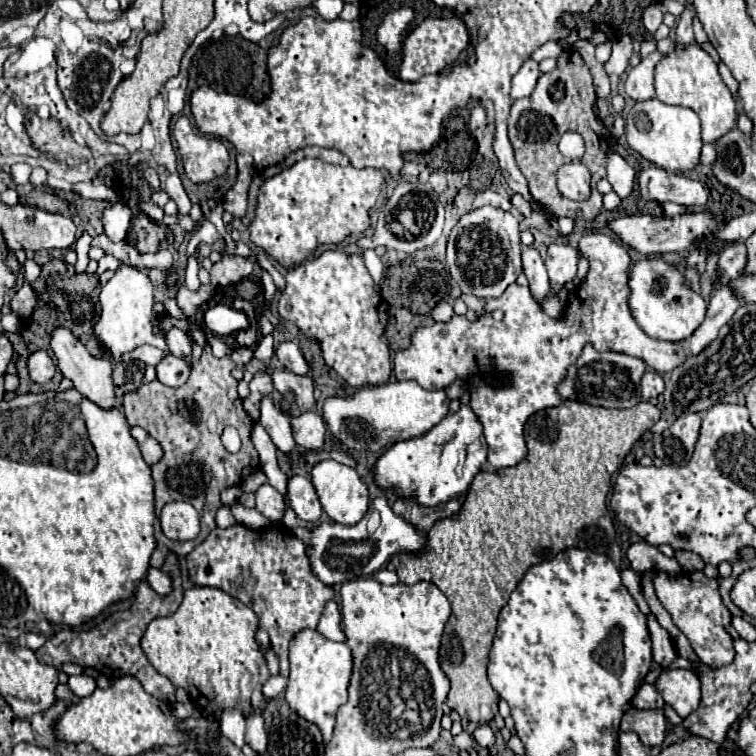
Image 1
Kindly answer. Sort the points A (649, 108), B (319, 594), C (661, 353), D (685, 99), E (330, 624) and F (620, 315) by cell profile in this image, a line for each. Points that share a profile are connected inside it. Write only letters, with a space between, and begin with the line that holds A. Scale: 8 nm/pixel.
A
B
C F
D
E

